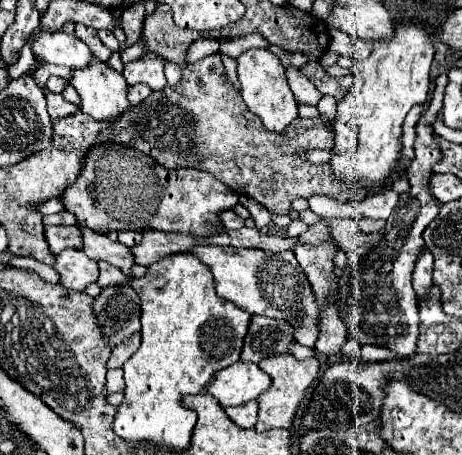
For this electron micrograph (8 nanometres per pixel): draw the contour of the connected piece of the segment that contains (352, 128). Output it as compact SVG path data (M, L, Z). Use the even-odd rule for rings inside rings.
M396 23L394 37L390 41L364 41L356 39L342 31L330 31L330 45L332 51L342 53L353 60L352 87L348 89L346 97L338 103L338 115L332 123L336 133L336 145L334 151L338 155L332 157L332 169L334 175L338 175L344 183L350 183L352 179L362 179L368 187L368 193L382 193L388 189L390 175L394 171L400 171L400 151L402 151L402 123L408 111L414 105L422 105L428 99L430 89L430 63L434 59L434 45L432 45L432 33L424 23Z

